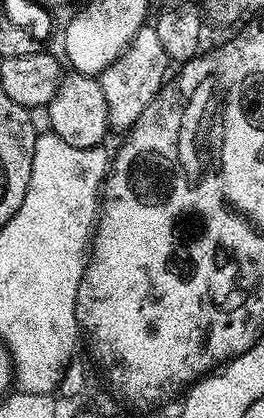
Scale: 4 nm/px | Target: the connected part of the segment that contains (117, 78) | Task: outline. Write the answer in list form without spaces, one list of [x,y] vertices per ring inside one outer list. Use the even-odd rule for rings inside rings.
[[[145,25],[130,41],[130,45],[122,52],[98,78],[102,97],[106,97],[109,128],[127,132],[142,117],[142,109],[154,101],[154,97],[169,78],[170,61],[166,57],[166,49],[158,42],[155,26]]]

